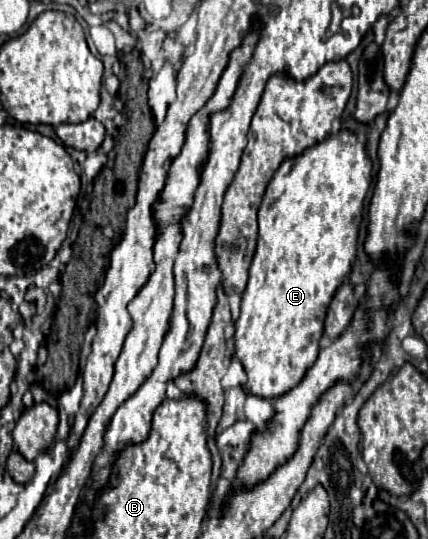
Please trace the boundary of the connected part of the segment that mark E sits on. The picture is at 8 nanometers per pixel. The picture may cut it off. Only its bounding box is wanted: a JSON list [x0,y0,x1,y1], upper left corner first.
[235,130,371,398]

